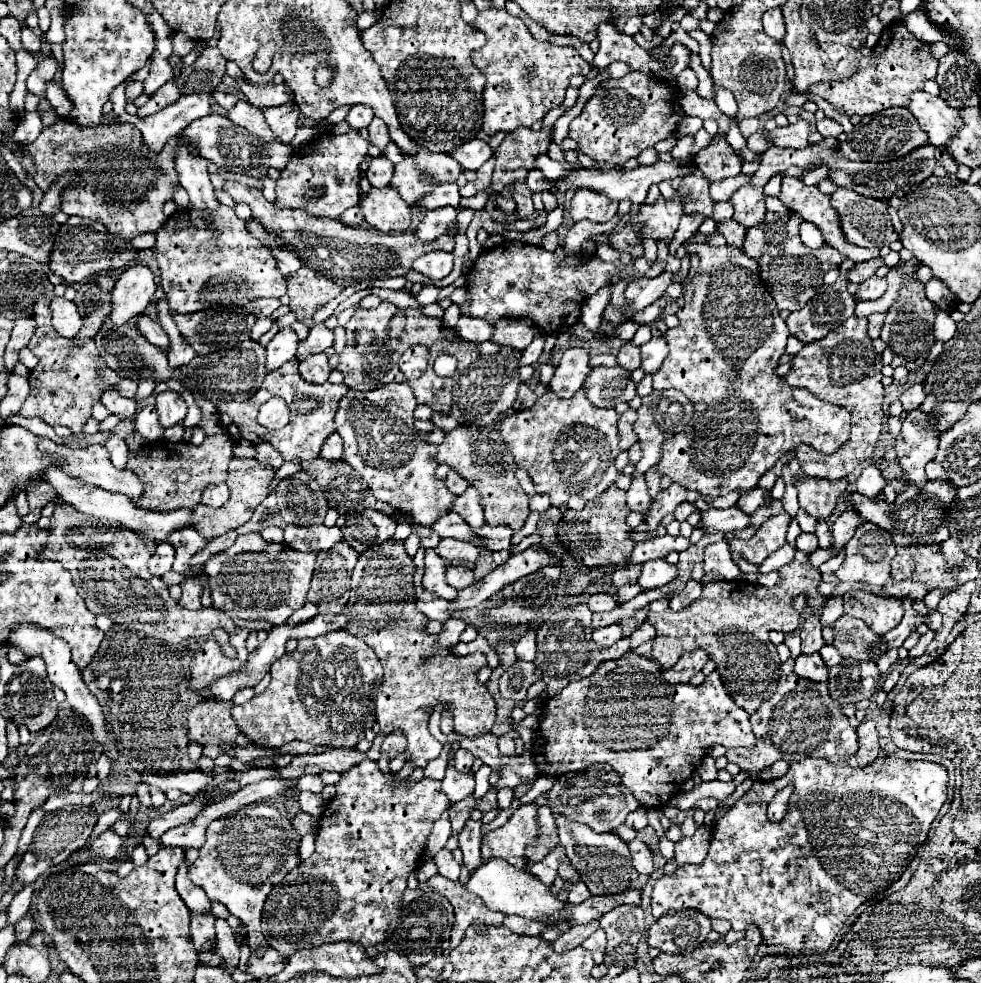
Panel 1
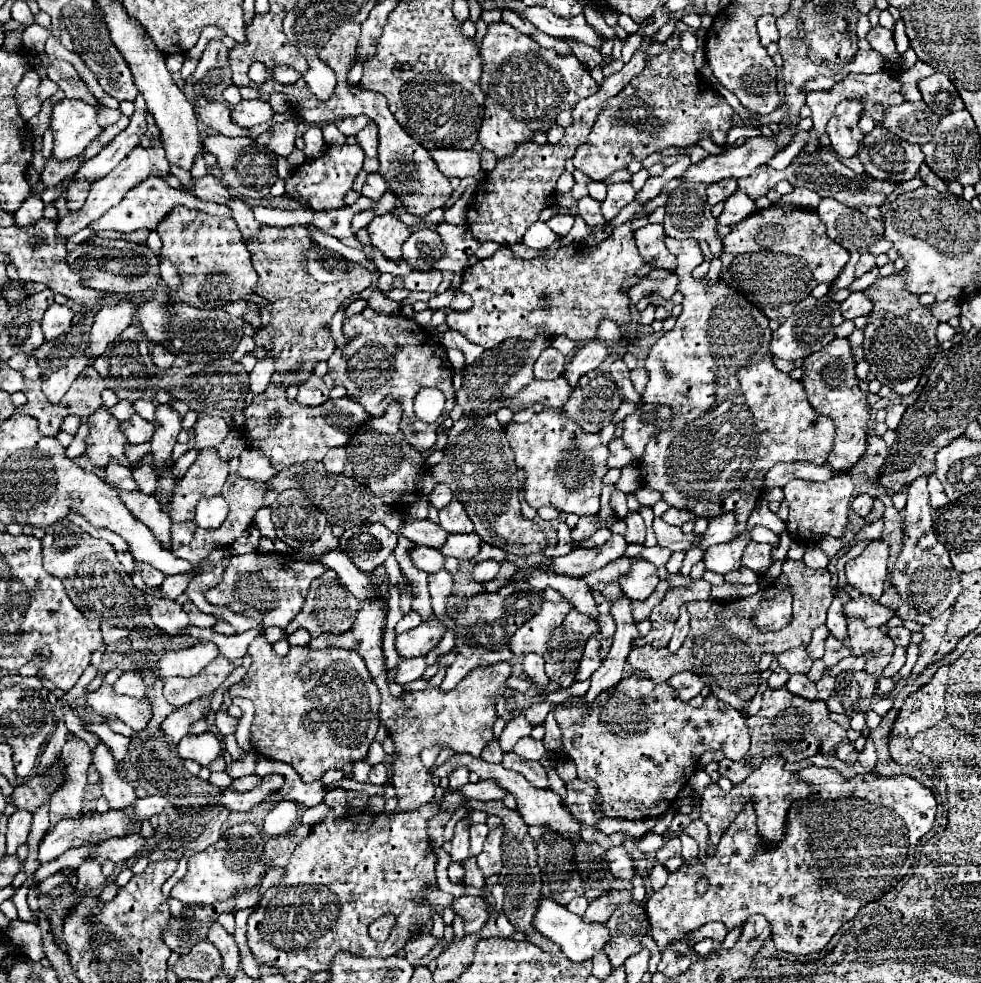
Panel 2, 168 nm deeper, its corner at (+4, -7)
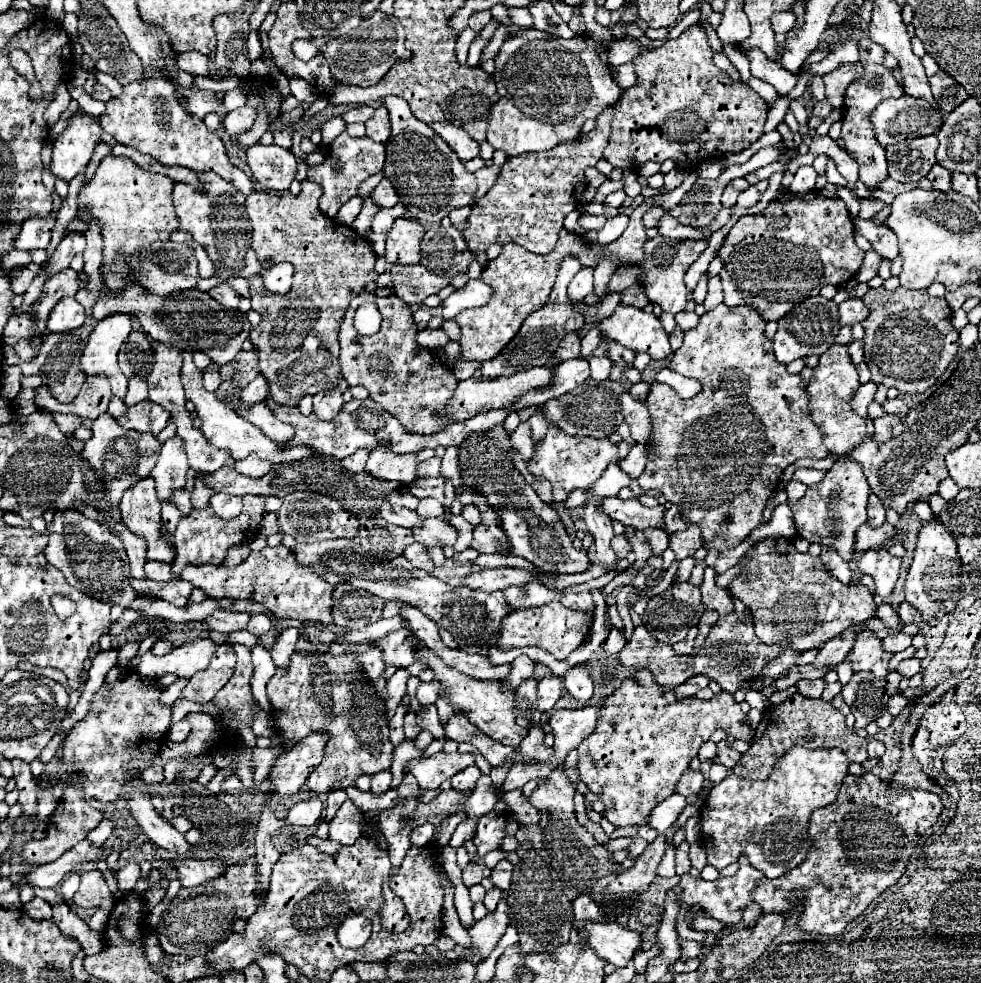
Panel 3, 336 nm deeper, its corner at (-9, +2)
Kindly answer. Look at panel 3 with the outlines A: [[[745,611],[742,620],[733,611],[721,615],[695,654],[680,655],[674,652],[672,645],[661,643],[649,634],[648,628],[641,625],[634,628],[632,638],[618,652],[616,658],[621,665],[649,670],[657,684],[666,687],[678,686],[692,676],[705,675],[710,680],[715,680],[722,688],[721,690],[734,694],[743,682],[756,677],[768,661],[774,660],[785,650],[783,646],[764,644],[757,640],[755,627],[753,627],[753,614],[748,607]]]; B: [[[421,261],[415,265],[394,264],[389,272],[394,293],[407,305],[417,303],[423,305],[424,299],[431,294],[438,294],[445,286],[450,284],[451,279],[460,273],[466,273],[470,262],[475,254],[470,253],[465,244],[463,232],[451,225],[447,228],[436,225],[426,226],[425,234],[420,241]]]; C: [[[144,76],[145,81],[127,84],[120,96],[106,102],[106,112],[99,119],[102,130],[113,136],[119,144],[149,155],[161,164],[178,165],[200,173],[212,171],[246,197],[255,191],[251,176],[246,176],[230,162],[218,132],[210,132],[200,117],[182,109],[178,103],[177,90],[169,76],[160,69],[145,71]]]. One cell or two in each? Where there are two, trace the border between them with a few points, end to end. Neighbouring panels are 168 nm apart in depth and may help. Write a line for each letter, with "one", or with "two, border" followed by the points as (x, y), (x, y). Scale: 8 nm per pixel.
A: one
B: two, border (418, 263), (421, 263), (430, 271), (439, 275), (443, 274), (450, 279)
C: one

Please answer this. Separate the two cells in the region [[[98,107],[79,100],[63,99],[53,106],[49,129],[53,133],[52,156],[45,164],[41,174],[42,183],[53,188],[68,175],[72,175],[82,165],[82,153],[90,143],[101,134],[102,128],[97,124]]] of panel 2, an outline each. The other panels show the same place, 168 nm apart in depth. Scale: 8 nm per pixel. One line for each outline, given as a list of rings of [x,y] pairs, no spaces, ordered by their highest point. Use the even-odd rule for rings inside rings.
[[[63,99],[53,106],[49,129],[53,133],[52,156],[57,161],[74,160],[82,156],[85,148],[101,134],[102,128],[97,124],[98,107],[79,100]]]
[[[53,156],[45,164],[41,174],[42,183],[47,188],[53,188],[68,175],[72,175],[82,165],[82,156],[74,160],[57,161]]]

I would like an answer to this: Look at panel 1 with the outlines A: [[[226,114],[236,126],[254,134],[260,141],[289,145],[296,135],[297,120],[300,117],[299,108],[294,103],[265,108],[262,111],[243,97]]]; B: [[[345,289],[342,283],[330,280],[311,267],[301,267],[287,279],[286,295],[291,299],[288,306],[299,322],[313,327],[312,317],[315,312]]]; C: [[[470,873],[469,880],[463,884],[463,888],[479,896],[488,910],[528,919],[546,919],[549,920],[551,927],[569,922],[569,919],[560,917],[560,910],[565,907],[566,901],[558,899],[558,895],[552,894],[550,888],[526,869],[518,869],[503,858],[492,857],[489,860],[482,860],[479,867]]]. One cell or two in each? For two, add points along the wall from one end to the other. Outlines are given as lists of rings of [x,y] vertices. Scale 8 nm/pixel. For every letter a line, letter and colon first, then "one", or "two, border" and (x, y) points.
A: two, border (262, 111), (266, 123), (280, 141)
B: one
C: one

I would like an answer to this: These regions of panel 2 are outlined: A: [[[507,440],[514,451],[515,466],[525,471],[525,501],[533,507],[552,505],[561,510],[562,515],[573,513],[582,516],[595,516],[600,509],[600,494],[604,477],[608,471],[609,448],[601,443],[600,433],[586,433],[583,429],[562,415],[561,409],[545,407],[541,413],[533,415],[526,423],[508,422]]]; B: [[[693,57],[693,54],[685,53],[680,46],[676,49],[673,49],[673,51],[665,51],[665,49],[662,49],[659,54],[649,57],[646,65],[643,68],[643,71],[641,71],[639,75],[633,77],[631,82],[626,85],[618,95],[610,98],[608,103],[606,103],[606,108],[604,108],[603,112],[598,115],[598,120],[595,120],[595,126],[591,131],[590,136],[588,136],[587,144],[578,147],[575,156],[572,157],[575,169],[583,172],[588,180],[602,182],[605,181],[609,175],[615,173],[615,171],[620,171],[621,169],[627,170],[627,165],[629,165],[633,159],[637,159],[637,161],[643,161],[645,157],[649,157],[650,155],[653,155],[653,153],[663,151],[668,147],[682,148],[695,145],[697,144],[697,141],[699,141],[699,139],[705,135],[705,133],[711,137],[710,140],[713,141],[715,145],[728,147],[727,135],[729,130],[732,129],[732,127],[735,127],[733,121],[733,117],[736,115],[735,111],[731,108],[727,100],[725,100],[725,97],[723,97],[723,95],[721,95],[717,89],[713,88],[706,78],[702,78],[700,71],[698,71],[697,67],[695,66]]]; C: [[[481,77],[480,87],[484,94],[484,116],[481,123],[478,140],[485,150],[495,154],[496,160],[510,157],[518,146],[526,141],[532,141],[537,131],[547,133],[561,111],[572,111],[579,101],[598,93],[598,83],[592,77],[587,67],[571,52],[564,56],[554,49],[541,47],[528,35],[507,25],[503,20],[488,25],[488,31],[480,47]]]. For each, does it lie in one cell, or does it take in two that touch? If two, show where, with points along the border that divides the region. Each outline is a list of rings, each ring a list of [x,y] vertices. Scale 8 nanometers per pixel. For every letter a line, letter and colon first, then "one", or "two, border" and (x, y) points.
A: one
B: one
C: one

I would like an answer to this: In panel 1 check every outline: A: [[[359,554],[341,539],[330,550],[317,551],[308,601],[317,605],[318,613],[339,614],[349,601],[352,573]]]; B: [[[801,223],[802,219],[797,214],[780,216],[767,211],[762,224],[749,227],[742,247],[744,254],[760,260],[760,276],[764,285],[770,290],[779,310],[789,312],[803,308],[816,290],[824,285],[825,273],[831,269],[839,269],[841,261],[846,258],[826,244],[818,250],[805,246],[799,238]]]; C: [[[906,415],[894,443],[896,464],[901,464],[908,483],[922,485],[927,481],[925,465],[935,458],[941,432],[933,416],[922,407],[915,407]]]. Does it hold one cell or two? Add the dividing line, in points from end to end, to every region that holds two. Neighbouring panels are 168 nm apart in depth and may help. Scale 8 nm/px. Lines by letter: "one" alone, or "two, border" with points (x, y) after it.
A: one
B: one
C: one

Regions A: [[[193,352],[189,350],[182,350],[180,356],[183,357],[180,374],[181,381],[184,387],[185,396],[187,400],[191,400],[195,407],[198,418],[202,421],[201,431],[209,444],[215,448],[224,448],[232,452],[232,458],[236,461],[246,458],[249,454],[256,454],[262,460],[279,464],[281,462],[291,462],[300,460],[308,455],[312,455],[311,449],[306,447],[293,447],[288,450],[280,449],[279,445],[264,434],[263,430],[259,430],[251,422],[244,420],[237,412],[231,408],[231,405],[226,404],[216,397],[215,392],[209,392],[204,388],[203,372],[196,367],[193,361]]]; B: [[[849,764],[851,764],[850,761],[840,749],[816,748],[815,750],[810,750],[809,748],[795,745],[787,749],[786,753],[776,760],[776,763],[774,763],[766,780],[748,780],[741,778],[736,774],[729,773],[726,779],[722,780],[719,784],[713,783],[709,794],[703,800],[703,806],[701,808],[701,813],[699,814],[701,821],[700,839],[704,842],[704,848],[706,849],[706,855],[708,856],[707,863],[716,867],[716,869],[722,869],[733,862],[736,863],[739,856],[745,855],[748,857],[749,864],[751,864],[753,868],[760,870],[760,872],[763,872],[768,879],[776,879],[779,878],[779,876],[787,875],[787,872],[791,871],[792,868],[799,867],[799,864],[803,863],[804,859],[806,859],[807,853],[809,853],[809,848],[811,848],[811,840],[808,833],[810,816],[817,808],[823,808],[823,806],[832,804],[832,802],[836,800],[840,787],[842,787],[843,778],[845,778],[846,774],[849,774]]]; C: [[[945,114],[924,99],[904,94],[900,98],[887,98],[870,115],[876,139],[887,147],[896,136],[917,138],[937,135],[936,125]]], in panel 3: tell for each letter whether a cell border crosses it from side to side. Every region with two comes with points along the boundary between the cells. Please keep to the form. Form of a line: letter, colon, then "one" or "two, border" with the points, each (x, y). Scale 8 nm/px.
A: one
B: one
C: one

